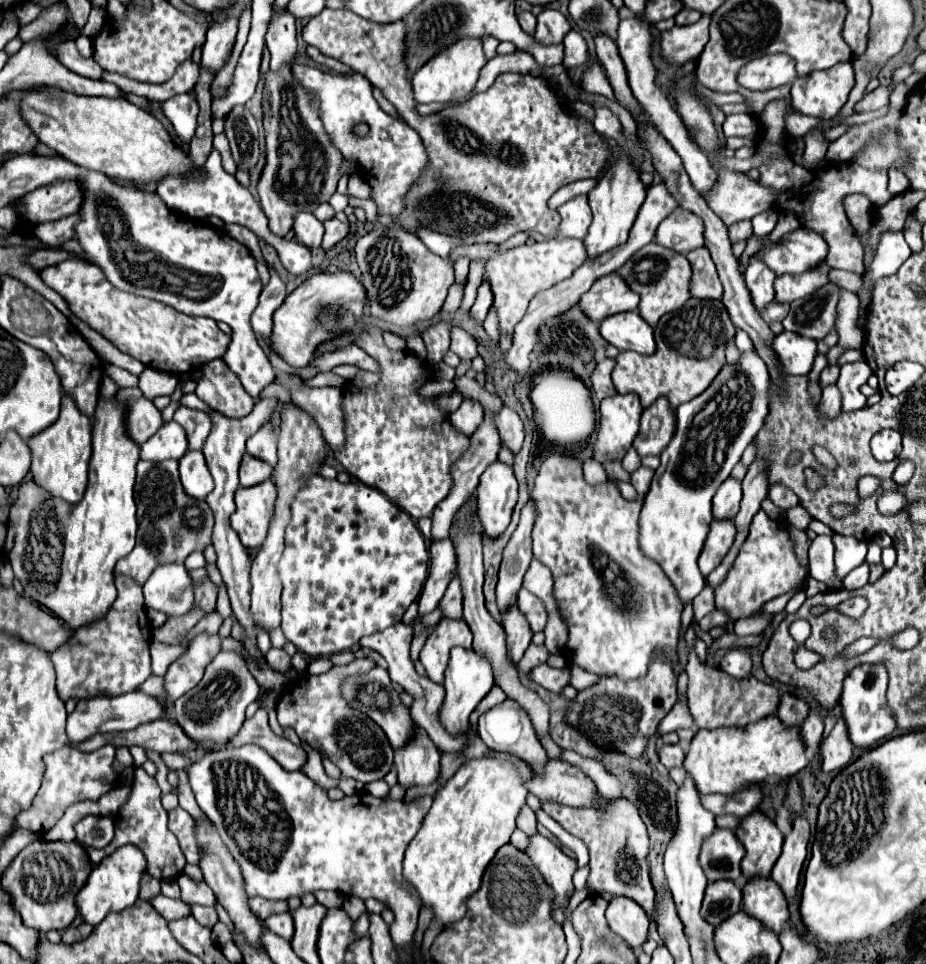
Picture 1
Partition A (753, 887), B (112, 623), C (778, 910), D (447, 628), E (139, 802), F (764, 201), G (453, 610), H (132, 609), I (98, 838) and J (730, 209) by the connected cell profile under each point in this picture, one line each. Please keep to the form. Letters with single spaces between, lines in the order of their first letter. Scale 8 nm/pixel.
A C
B H
D
E
F J
G
I

